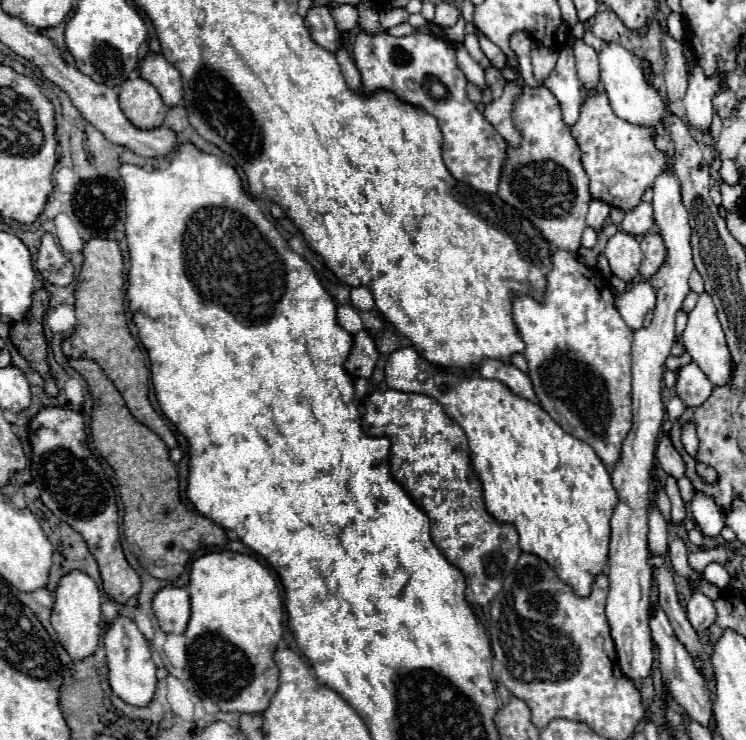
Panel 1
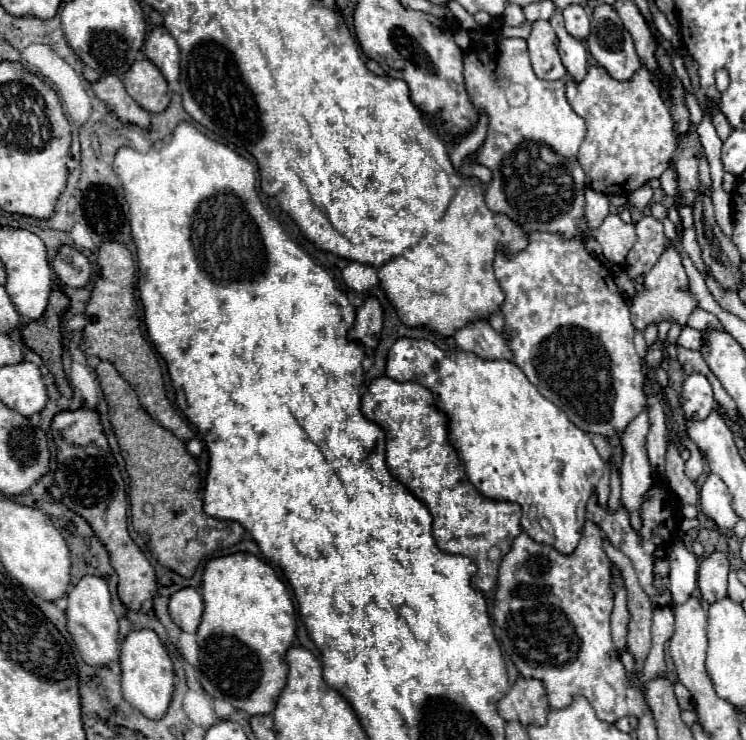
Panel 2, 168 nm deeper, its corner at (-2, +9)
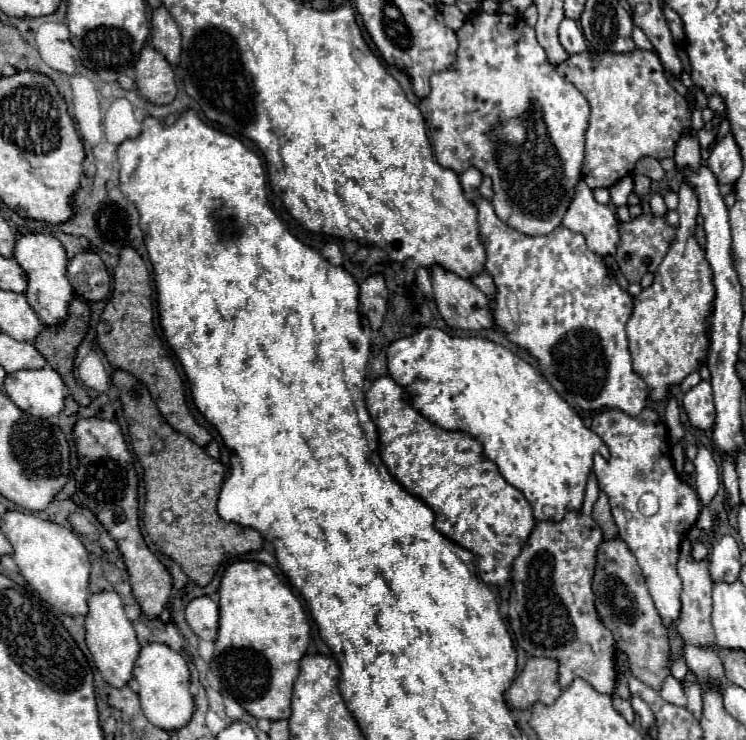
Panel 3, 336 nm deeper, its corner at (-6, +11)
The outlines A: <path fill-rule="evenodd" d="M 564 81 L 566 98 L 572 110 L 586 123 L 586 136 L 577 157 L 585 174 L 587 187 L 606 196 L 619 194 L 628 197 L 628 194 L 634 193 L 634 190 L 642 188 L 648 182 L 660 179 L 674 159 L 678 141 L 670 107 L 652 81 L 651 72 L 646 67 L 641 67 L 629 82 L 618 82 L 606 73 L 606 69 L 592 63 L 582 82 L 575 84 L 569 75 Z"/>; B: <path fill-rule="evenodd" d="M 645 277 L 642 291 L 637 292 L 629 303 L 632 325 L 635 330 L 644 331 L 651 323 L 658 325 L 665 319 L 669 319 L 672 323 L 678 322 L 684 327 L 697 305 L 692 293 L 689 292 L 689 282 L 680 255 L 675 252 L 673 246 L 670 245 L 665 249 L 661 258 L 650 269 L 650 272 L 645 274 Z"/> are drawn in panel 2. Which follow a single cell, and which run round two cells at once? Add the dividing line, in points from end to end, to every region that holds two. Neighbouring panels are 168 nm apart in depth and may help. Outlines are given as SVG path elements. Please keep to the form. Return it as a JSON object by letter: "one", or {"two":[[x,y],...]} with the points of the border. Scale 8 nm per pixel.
{"A":"one","B":"one"}

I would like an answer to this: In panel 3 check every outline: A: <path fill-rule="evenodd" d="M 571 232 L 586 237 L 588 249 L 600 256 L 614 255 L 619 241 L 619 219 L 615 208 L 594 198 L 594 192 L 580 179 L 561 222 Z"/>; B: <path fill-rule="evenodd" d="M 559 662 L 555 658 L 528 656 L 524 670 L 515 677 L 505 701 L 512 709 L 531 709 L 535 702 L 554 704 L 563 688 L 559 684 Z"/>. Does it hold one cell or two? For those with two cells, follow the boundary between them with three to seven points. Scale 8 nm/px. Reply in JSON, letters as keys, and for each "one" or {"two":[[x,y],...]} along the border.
{"A":"one","B":"one"}

